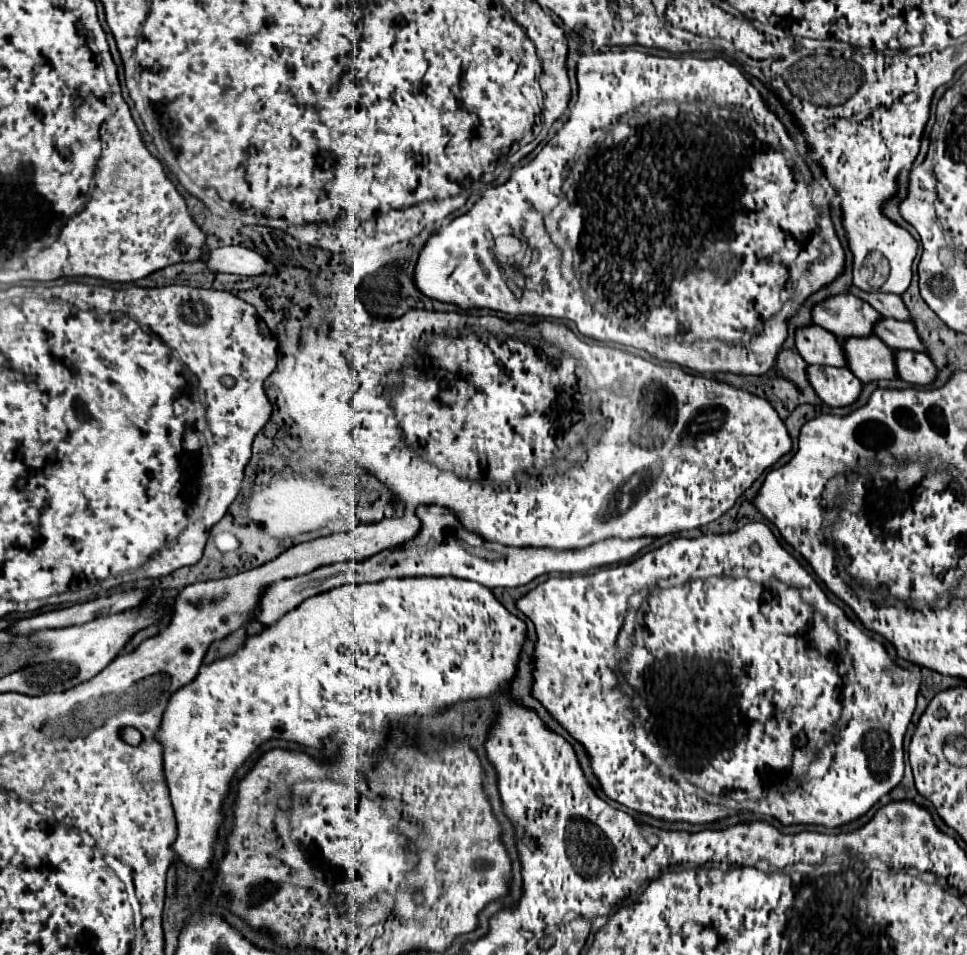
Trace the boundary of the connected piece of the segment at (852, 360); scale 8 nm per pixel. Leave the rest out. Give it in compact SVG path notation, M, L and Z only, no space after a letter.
M878 336L874 338L846 338L842 340L848 368L864 384L874 380L894 380L896 362L894 348L886 346Z

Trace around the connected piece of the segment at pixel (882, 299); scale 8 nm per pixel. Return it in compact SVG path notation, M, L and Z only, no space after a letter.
M852 286L850 290L852 294L858 294L862 298L866 298L866 302L870 302L870 306L874 306L884 318L896 318L896 320L912 320L906 304L902 302L900 296L894 294L882 294L882 292L874 292L874 294L862 294L862 290L858 290L856 286Z

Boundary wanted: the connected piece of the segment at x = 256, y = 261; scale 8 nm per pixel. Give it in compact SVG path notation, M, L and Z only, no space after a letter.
M224 246L210 252L210 262L206 266L212 272L228 272L228 274L240 274L240 276L276 276L278 270L272 262L268 262L264 256L260 256L254 250L248 250L244 246Z

